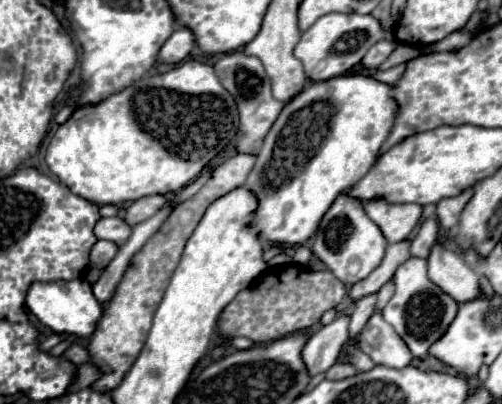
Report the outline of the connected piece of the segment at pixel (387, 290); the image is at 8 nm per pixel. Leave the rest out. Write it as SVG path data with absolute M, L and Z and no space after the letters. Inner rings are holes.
M391 281L381 287L381 291L377 293L377 309L379 309L379 311L381 311L381 309L387 305L387 301L393 297L393 291L395 291L395 285L393 285Z

